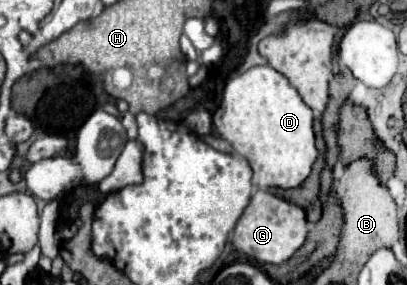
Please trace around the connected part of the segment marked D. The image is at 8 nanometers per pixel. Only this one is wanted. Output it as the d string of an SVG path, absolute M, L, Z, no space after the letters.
M251 67L243 75L231 79L223 89L223 99L213 113L213 125L217 133L233 145L233 149L245 157L253 169L253 185L259 189L299 187L311 173L311 165L317 159L315 135L313 135L313 111L303 103L299 93L289 85L289 81L277 73L273 67Z

